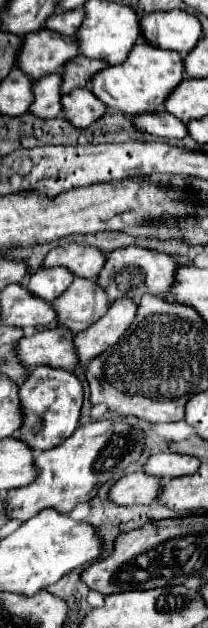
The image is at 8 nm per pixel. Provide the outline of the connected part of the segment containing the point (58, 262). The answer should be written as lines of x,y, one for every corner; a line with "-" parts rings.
65,244
53,248
45,260
43,268
53,268
53,266
63,266
73,276
81,276
87,280
95,280
97,274
101,272
105,264
105,256
99,248
95,246
81,246
81,244

